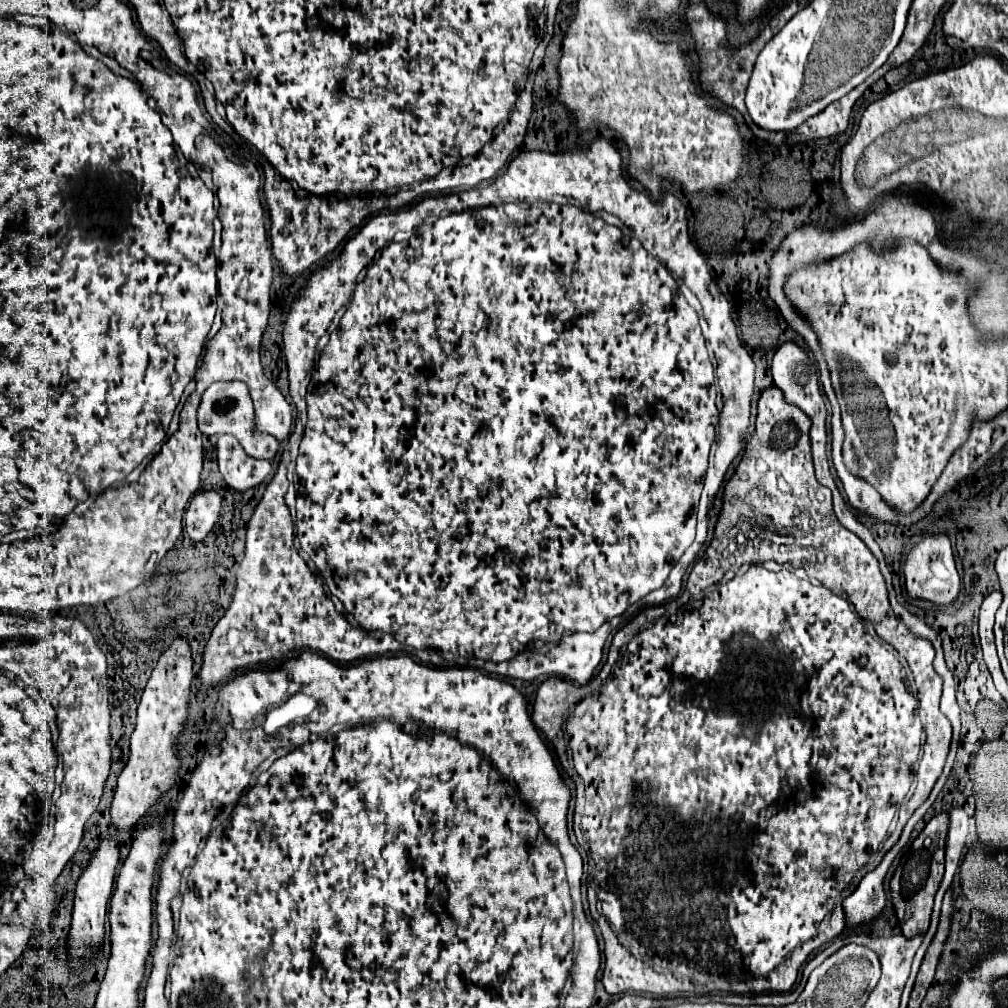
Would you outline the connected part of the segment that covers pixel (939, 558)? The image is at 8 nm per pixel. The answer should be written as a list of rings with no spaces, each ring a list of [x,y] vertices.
[[[926,537],[916,547],[910,549],[906,563],[906,591],[912,599],[924,599],[934,605],[952,605],[960,595],[960,575],[954,565],[954,553],[948,537]]]

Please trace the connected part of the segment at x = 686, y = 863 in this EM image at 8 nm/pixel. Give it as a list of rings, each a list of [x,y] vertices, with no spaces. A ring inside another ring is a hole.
[[[778,387],[766,389],[758,399],[756,425],[754,431],[746,437],[744,457],[738,463],[736,473],[724,485],[722,511],[716,521],[714,539],[696,561],[686,581],[686,591],[680,593],[678,599],[644,609],[624,629],[620,629],[614,635],[606,665],[594,679],[590,679],[590,683],[574,687],[576,683],[562,677],[548,677],[538,689],[532,719],[552,743],[554,727],[560,725],[564,729],[571,768],[584,785],[584,811],[580,827],[590,847],[588,855],[594,871],[592,881],[596,885],[596,895],[588,895],[588,905],[606,943],[606,967],[602,983],[610,995],[630,993],[663,998],[708,991],[726,991],[738,995],[746,991],[790,991],[796,983],[802,963],[816,947],[822,945],[812,939],[818,933],[822,919],[832,913],[840,893],[852,883],[856,871],[868,863],[870,855],[878,851],[880,845],[883,847],[896,824],[900,829],[928,799],[936,779],[944,769],[952,727],[938,709],[942,679],[932,667],[934,647],[924,639],[914,639],[908,627],[898,621],[890,607],[888,589],[878,561],[852,531],[846,531],[846,527],[838,523],[832,511],[830,491],[814,477],[808,437],[810,423],[812,421],[806,419],[802,411],[790,407],[782,399],[782,391],[778,391]],[[680,599],[692,601],[682,605]],[[614,975],[618,975],[618,979],[622,979],[626,985],[612,985]]]

